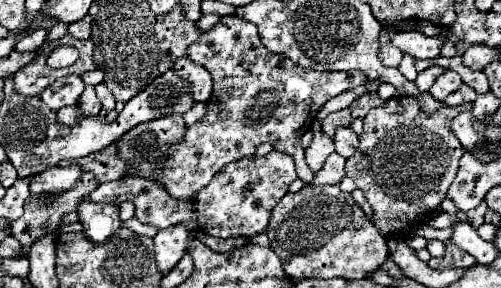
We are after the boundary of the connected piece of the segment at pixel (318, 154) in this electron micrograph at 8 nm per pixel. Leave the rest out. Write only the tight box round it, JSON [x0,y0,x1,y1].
[305,121,335,171]

